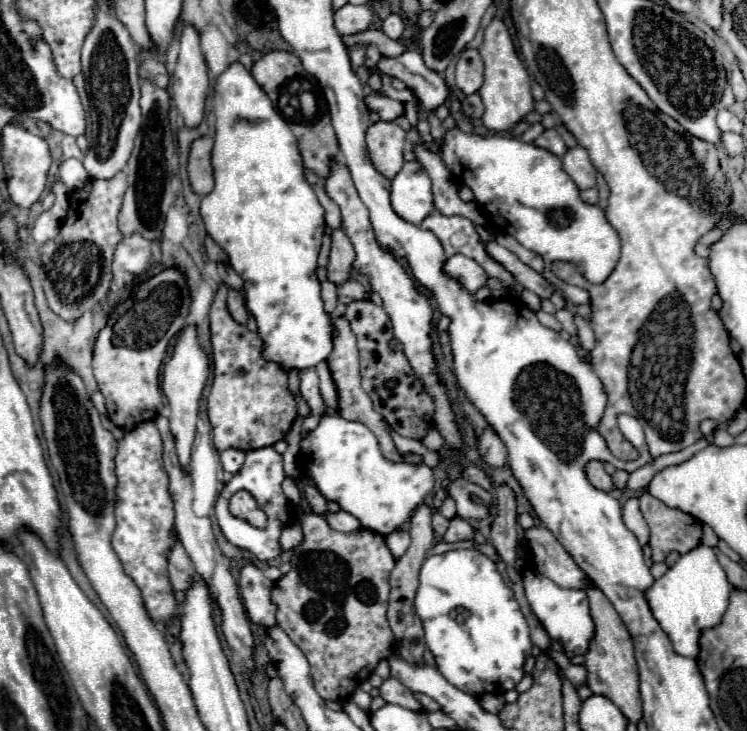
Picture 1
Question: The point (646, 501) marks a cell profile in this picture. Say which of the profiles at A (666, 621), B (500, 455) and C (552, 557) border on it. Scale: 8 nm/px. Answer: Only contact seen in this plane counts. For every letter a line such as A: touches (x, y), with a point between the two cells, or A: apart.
A: touches (691, 549)
B: apart
C: apart

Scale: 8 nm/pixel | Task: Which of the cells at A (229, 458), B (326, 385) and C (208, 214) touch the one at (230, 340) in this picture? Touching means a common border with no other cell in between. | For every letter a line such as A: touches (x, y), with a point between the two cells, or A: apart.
A: touches (234, 447)
B: apart
C: touches (266, 357)

